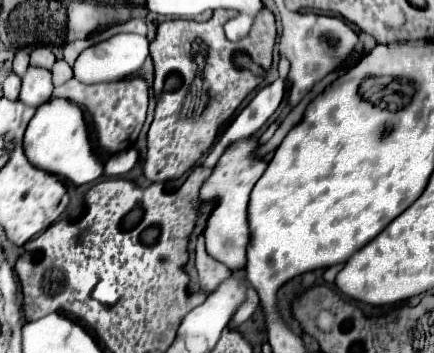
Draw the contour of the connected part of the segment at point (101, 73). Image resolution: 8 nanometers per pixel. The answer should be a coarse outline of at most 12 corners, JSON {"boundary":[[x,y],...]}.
{"boundary":[[116,34],[86,48],[74,78],[118,82],[148,58],[148,38]]}

